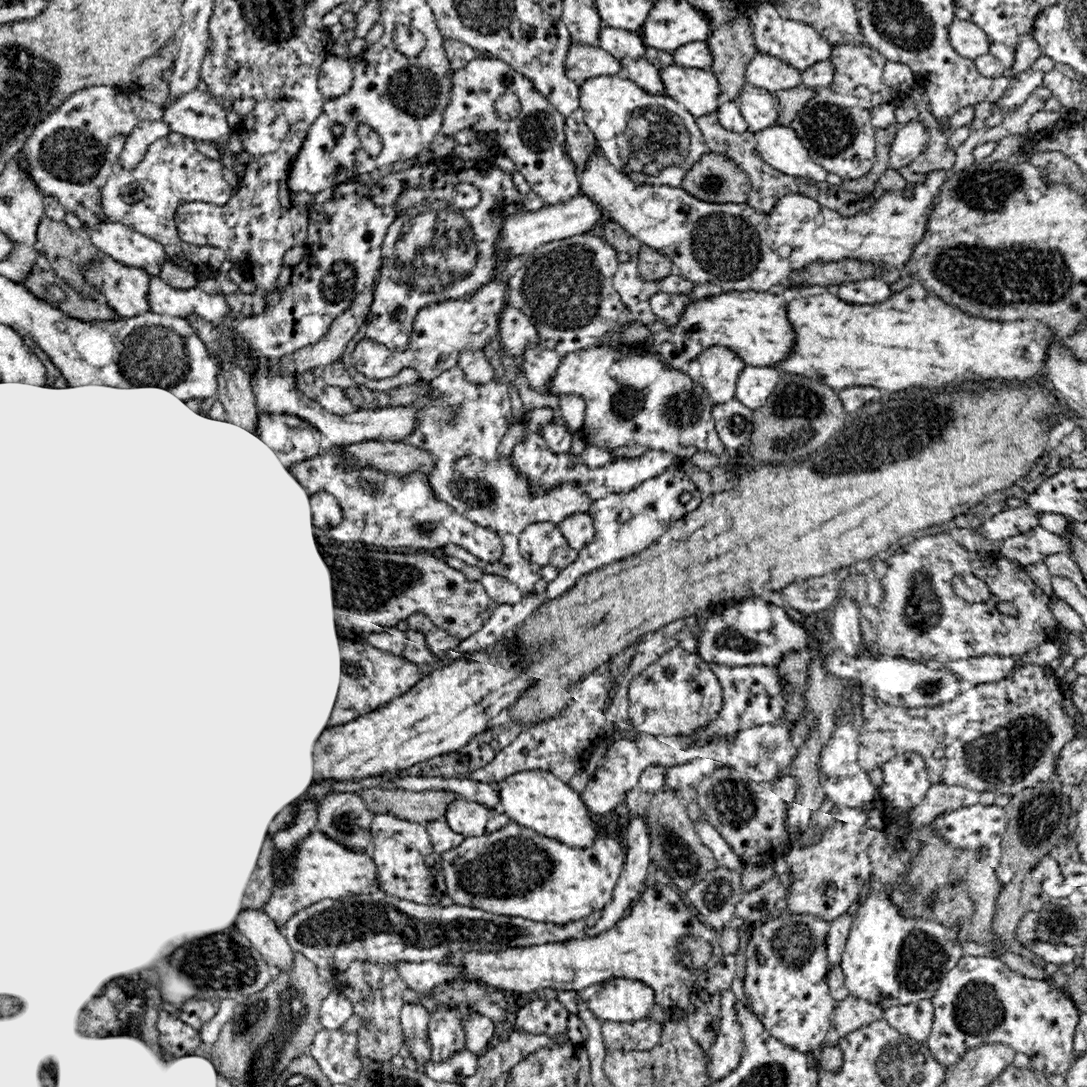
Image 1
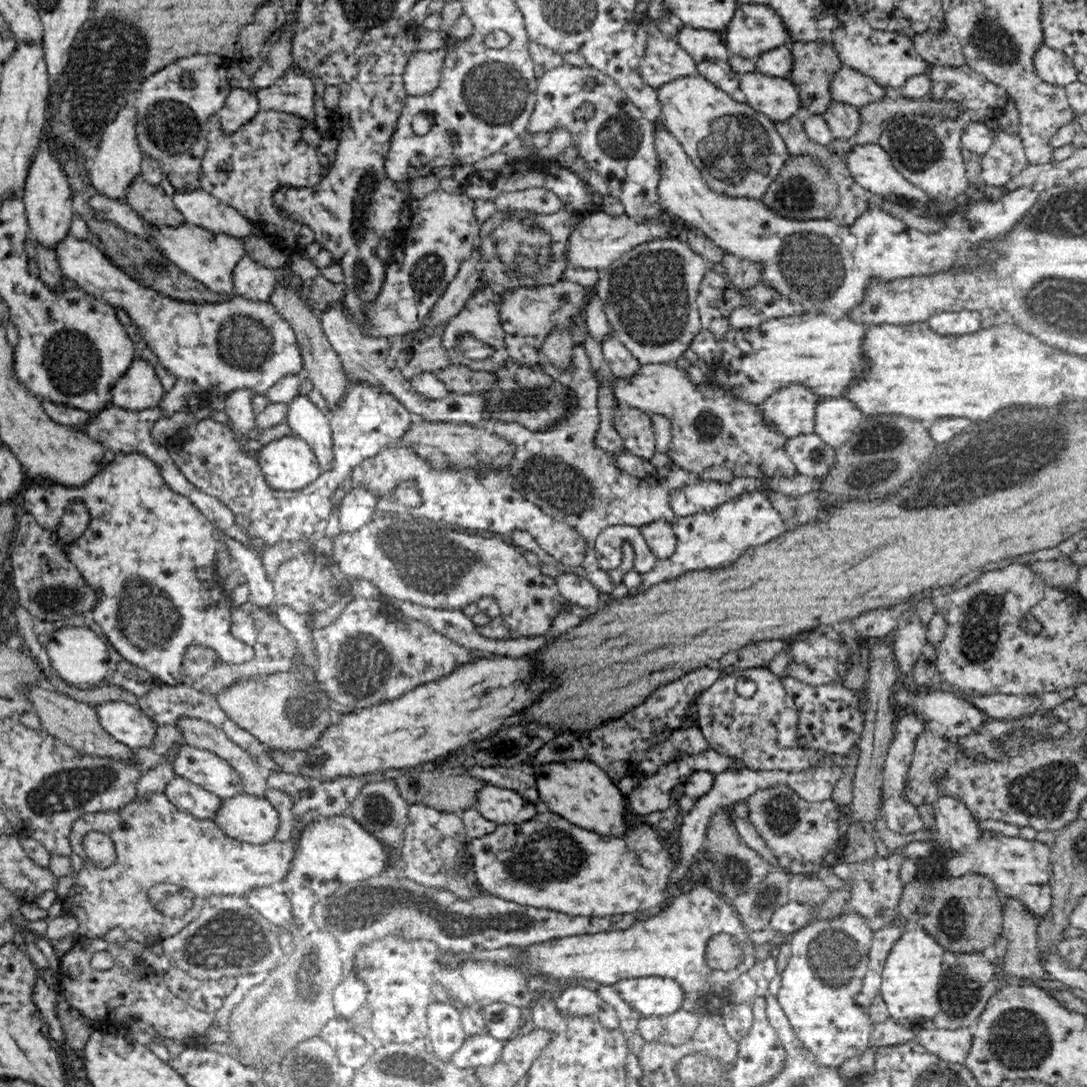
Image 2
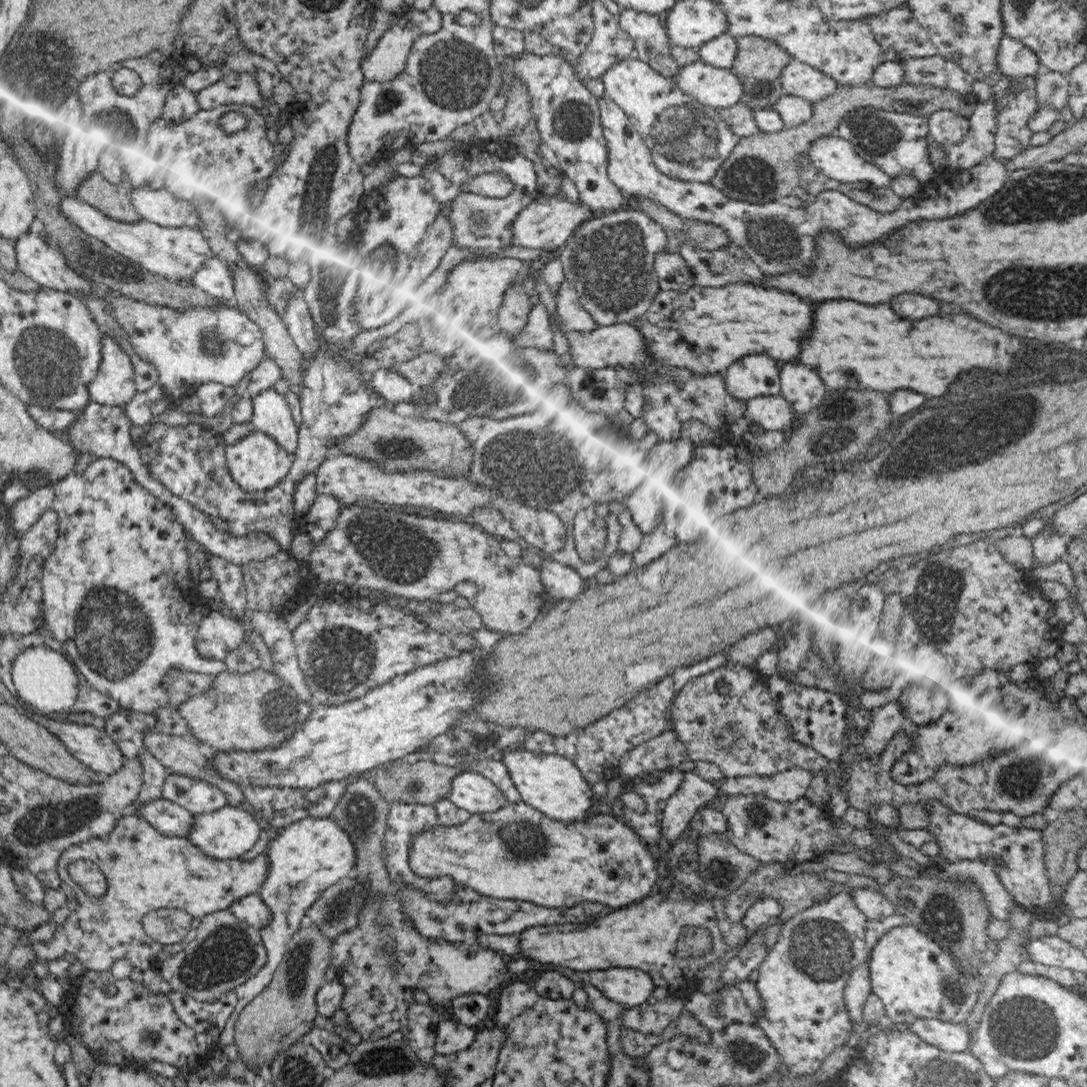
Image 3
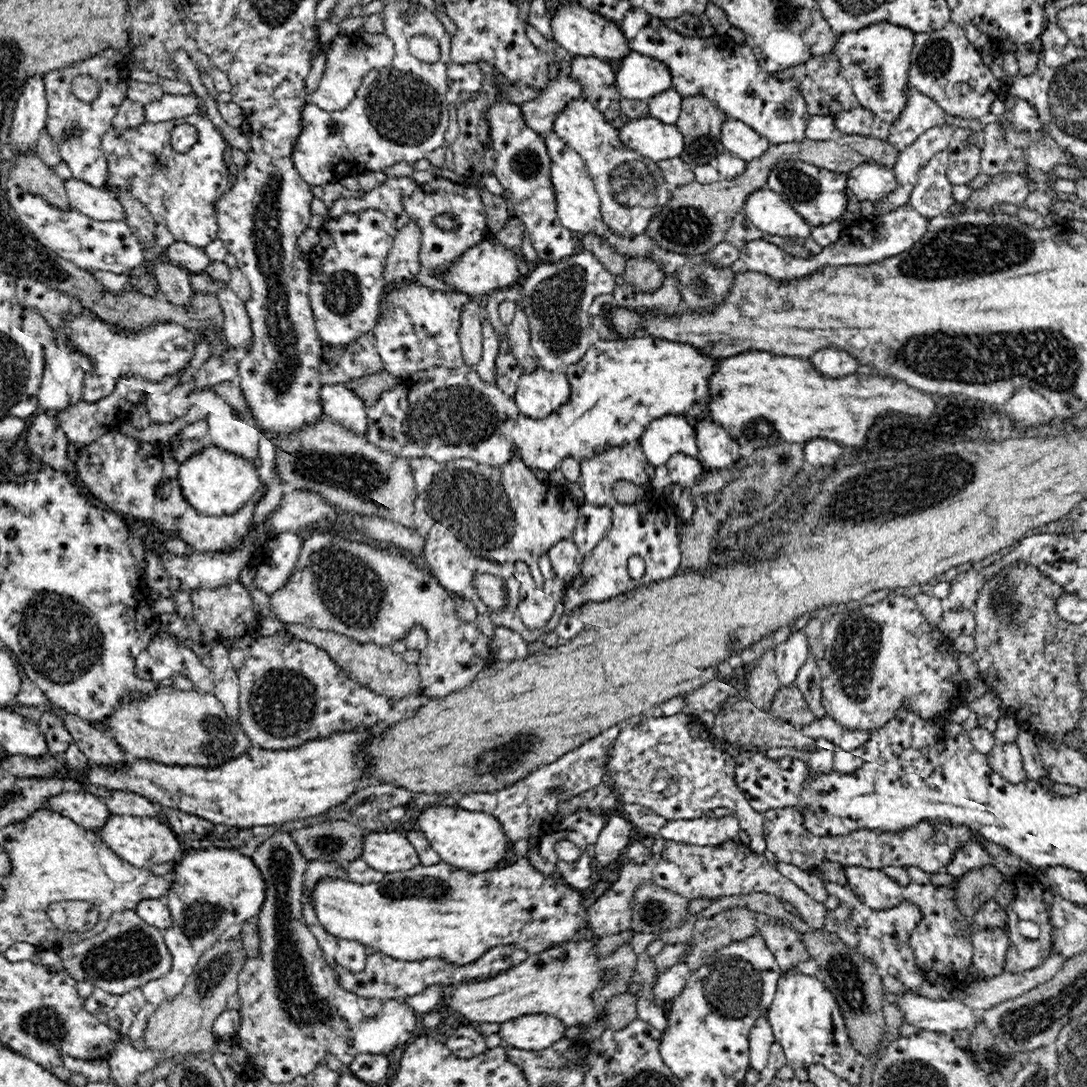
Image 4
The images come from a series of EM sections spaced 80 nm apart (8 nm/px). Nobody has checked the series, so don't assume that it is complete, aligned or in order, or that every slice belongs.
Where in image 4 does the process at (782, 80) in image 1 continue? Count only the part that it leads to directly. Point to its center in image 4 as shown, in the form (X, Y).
(740, 139)

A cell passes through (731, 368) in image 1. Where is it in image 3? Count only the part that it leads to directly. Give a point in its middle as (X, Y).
(758, 374)

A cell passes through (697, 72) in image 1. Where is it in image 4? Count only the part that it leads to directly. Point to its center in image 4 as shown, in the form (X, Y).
(651, 138)

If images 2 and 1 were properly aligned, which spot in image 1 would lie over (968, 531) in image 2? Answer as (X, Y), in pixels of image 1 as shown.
(886, 498)

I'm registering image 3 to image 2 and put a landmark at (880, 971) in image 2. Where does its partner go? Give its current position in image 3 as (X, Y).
(872, 962)

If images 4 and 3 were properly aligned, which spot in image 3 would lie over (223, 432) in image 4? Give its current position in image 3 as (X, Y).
(261, 413)

